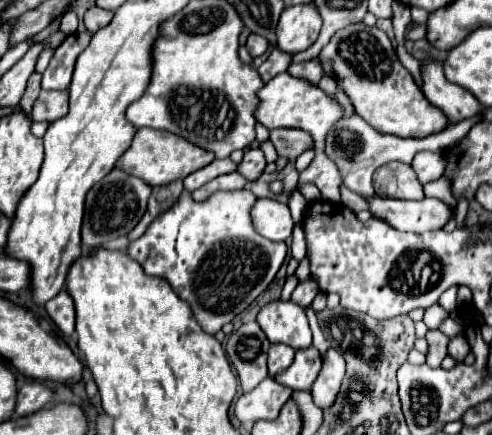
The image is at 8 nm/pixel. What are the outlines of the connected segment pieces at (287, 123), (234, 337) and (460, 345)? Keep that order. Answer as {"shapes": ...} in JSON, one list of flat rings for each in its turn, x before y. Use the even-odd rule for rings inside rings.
{"shapes":[[[289,72,277,74,257,92,261,104,255,112,255,120,263,126,271,128,301,128,313,136,315,150,325,150,325,134,329,132,331,124,343,116,341,104,329,96,319,86,305,82,303,78,293,78]],[[245,322,227,340,227,356,237,370,243,392,253,390,267,378,269,340,257,322]],[[463,336,451,338,451,342,449,342,449,356,451,358,455,358,457,362,463,362,469,352,471,352,471,348,469,348,469,344,467,344,467,340]]]}

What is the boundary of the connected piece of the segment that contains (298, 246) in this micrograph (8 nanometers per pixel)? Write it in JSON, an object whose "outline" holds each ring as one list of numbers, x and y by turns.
{"outline":[[297,222,295,224,295,230,293,230,291,258,295,258,297,262,301,262,305,256,307,256,307,252,305,252,305,236,303,236,303,230,301,230,301,222]]}

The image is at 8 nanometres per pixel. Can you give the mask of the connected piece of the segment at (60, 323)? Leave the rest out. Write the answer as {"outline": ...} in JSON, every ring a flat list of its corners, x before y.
{"outline":[[65,288,53,300,49,300,45,304,45,310,65,336,75,332,75,308,73,308,73,300]]}

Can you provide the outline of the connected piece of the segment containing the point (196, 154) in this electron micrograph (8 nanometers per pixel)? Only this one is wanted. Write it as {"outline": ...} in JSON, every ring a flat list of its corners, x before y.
{"outline":[[139,128,133,136,131,146,125,150,125,154,117,160,117,168,125,170,131,176,141,178,143,182,147,182,149,186,161,186,161,184,169,184,173,180,185,178,187,174,203,168,205,164,213,162,213,154,193,146,191,142,177,138,171,132,163,132,163,130,153,130,153,128]]}

